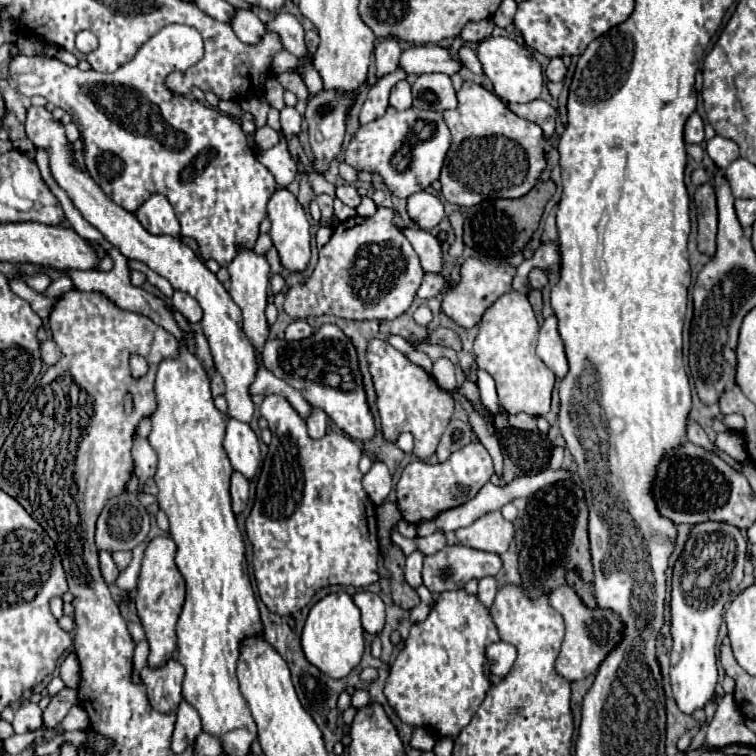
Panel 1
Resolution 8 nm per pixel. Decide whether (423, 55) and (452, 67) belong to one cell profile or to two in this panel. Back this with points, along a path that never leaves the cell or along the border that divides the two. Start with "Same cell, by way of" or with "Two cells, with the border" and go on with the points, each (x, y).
Same cell, by way of (420, 61)

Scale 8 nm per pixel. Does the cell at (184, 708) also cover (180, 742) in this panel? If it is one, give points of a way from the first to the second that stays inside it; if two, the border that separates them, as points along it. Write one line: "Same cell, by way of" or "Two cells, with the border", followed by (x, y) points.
Same cell, by way of (179, 725)

